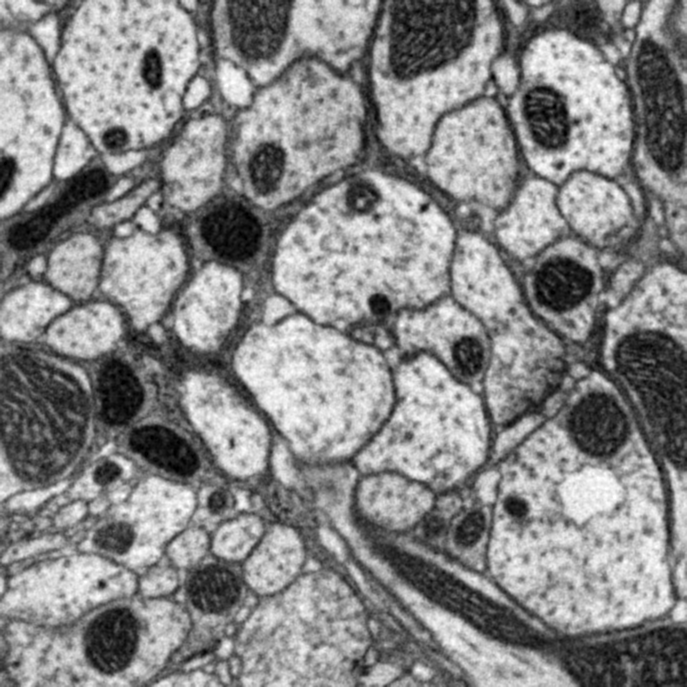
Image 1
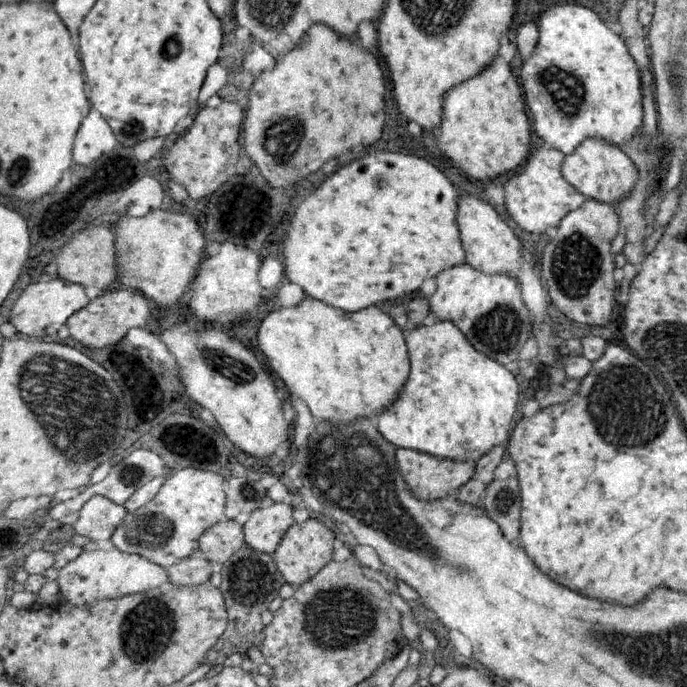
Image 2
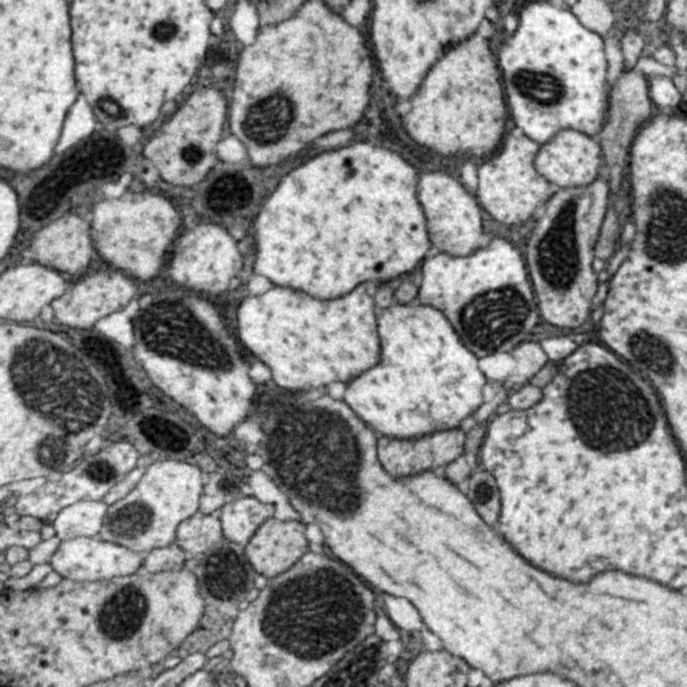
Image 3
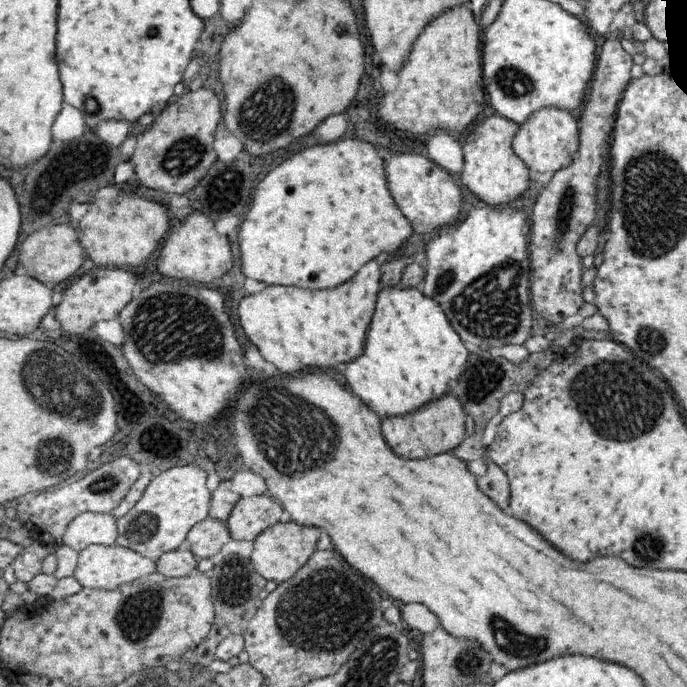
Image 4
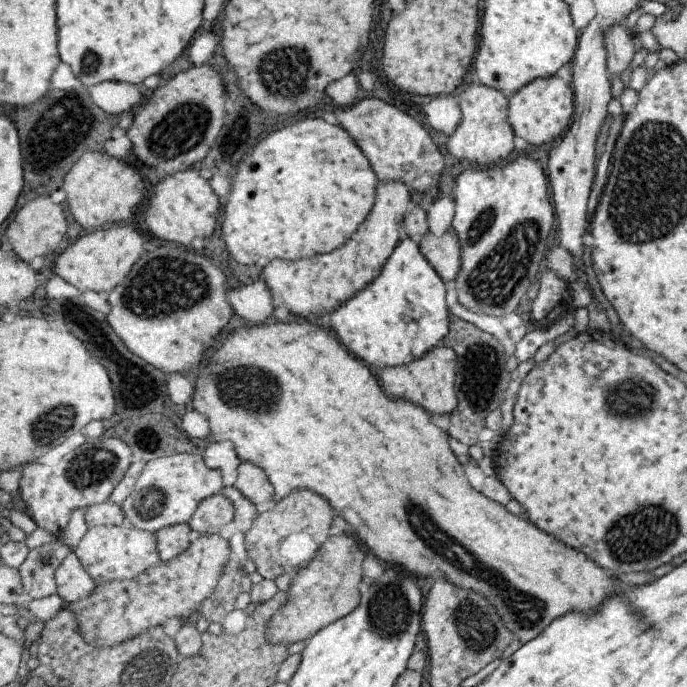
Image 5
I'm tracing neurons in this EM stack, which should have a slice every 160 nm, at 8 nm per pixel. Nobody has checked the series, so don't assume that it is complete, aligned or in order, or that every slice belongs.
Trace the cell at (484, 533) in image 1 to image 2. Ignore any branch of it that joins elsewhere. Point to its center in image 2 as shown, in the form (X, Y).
(504, 499)

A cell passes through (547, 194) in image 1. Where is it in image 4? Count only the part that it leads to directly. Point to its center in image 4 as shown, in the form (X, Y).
(494, 171)

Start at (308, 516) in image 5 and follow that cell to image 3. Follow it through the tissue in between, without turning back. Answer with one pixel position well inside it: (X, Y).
(279, 545)

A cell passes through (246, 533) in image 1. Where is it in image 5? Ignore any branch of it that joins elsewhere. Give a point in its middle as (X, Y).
(255, 483)

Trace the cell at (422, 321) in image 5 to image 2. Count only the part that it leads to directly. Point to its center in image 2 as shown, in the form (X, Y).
(458, 405)

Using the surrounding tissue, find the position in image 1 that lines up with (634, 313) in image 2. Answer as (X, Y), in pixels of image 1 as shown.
(610, 327)

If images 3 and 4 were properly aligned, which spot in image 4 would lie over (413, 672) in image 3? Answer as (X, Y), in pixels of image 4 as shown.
(424, 674)

